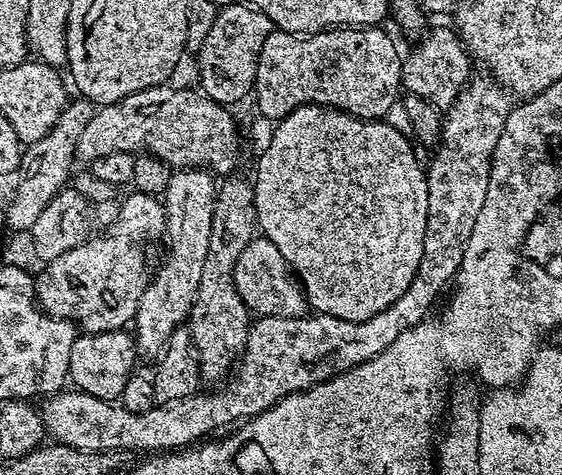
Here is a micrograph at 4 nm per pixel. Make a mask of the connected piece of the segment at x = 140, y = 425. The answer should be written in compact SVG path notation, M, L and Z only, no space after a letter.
M431 192L431 209L427 215L428 230L421 254L421 266L417 266L417 274L409 290L401 294L401 298L397 298L397 302L393 302L393 306L389 306L381 314L365 322L349 322L322 314L308 314L301 318L258 317L248 331L247 345L244 346L243 354L237 361L239 380L228 379L227 392L200 390L184 400L173 401L166 406L153 406L148 412L134 412L125 407L122 402L102 400L88 392L78 390L52 392L41 404L46 435L54 443L73 446L77 450L86 452L159 454L164 450L183 450L215 434L210 432L215 432L218 428L230 429L240 422L250 420L252 416L260 416L266 408L272 408L274 404L281 402L287 396L292 396L294 392L304 392L307 388L324 384L326 380L331 380L337 374L348 372L377 358L377 354L381 354L383 350L389 350L389 346L393 346L407 330L432 315L434 308L431 307L434 306L435 299L443 291L446 293L449 285L459 275L465 246L469 242L469 234L473 234L477 214L481 214L481 206L485 206L485 192Z

